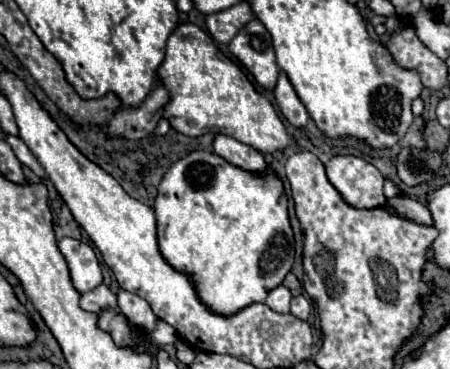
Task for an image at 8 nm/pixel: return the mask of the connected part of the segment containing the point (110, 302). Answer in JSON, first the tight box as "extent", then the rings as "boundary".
{"extent":[80,285,118,313],"boundary":[[[100,285],[88,293],[82,293],[80,307],[84,311],[94,311],[94,313],[100,313],[104,309],[118,309],[116,295],[106,285]]]}

